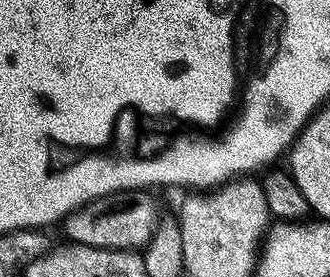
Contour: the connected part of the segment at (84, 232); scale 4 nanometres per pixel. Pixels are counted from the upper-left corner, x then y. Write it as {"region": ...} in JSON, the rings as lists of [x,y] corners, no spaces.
{"region":[[[143,189],[141,191],[117,191],[114,195],[94,199],[82,207],[77,207],[72,214],[66,216],[60,224],[60,230],[72,243],[117,251],[138,251],[149,243],[160,222],[158,203],[150,195],[153,194]]]}

